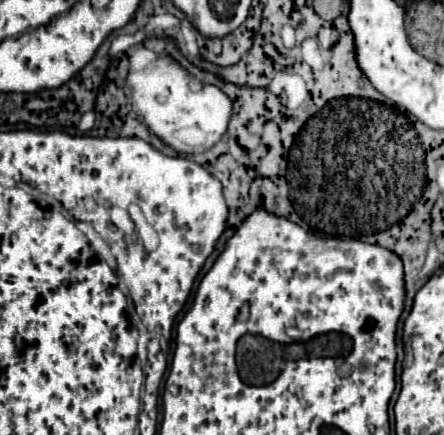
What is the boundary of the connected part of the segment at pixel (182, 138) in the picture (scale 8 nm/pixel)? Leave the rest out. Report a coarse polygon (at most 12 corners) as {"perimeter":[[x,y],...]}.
{"perimeter":[[170,58],[130,72],[126,94],[170,148],[206,152],[230,98],[194,90]]}

